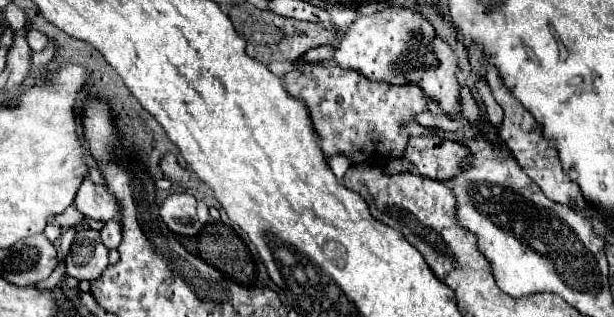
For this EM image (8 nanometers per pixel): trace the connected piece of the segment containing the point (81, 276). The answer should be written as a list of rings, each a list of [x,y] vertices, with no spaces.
[[[82,226],[76,232],[70,252],[66,254],[66,272],[78,280],[96,280],[108,266],[108,248],[100,240],[100,232]]]

